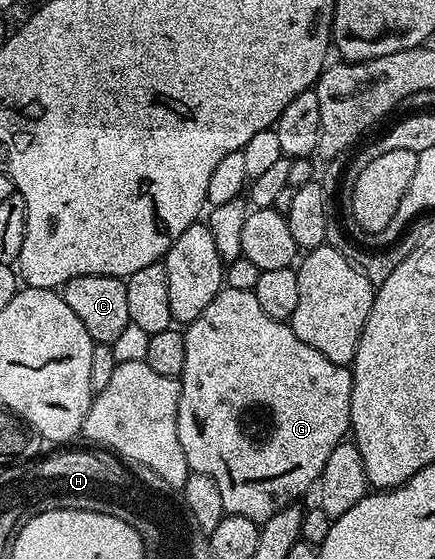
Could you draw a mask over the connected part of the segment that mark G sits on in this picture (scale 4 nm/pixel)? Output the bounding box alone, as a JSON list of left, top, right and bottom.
[178,288,353,523]

